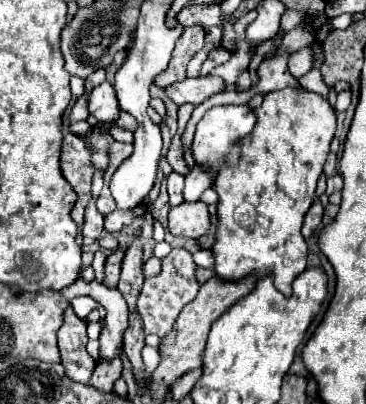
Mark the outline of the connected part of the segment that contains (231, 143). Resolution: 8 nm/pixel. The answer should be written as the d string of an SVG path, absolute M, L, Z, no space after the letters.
M220 105L220 107L208 109L196 127L196 135L192 143L196 163L202 165L212 175L216 175L220 163L236 163L238 149L240 149L236 141L248 135L254 129L254 123L256 123L254 111L248 105Z

